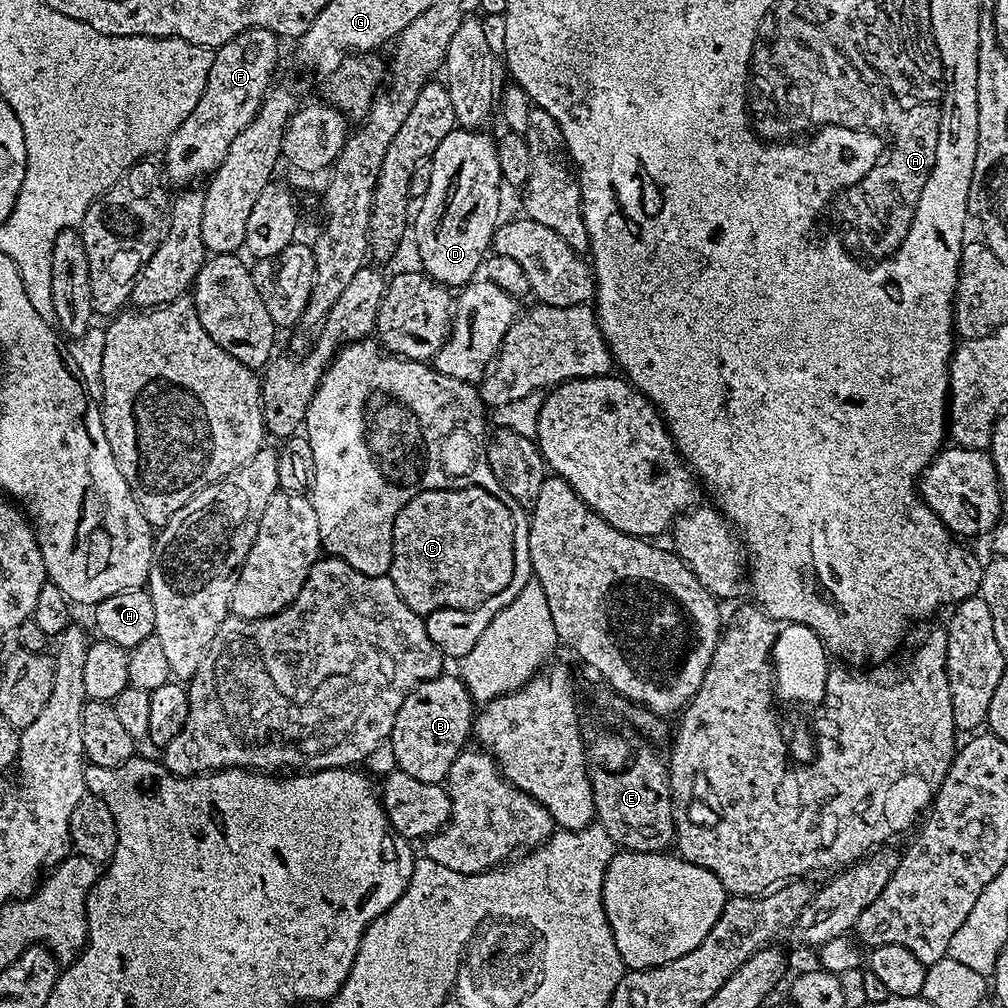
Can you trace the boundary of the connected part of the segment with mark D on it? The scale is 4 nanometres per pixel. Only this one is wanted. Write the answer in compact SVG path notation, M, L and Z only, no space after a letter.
M457 127L430 158L430 190L414 212L419 267L432 279L456 290L481 271L492 247L492 235L500 216L500 176L497 141L484 130Z

